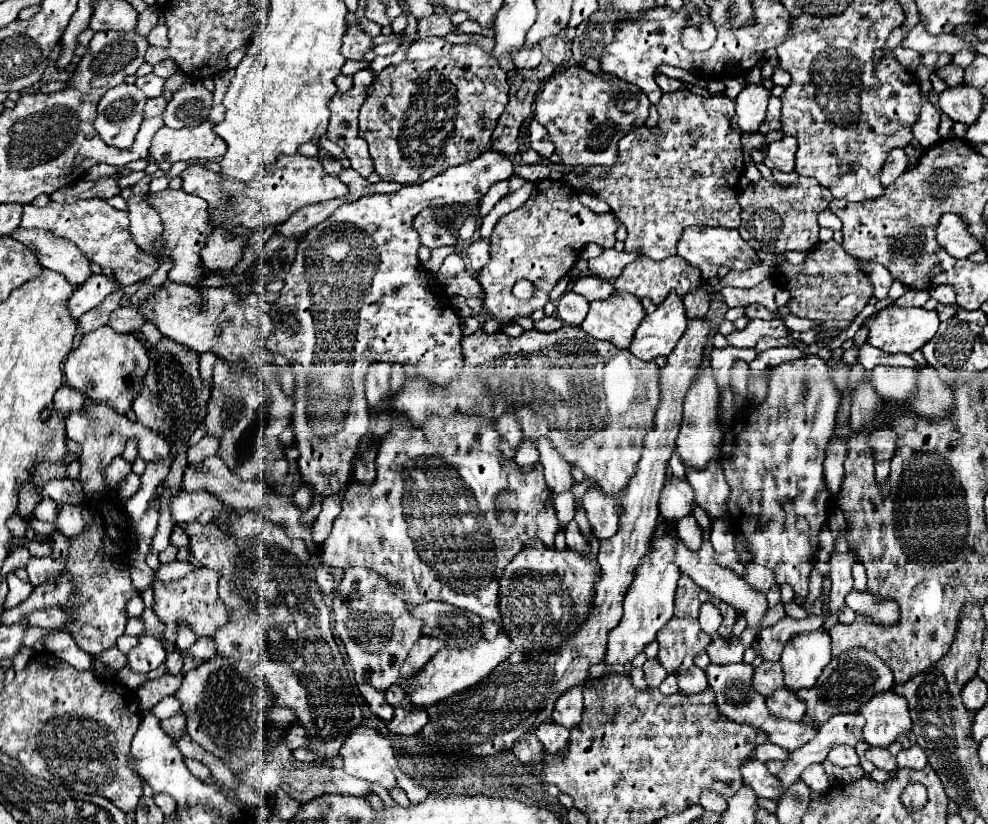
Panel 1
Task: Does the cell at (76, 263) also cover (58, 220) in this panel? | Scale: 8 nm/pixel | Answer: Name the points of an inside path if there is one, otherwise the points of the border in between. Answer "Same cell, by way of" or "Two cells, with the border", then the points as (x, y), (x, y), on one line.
Two cells, with the border (21, 225), (27, 229), (44, 229), (52, 233), (56, 238), (71, 241), (92, 262)

